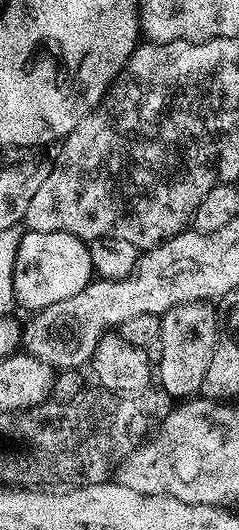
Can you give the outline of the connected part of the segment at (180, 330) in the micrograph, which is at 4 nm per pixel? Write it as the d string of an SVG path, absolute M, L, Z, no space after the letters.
M182 301L162 314L157 342L157 381L174 399L187 399L200 392L205 371L209 371L209 363L213 359L213 351L219 348L221 321L213 306L205 301Z

